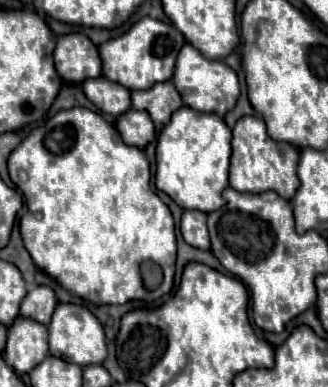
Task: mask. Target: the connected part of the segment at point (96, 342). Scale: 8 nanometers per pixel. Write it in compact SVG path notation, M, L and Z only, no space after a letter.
M78 304L56 306L52 322L48 324L48 344L50 354L54 354L56 358L66 358L66 362L74 362L82 368L90 364L102 364L106 358L106 336L102 324L96 320L96 316L90 314L90 310Z

